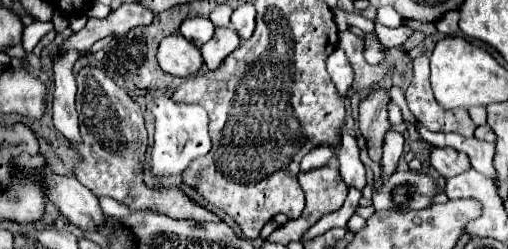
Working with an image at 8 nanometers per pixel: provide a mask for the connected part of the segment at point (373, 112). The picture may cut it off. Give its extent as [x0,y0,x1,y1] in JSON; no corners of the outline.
[359,88,391,164]

